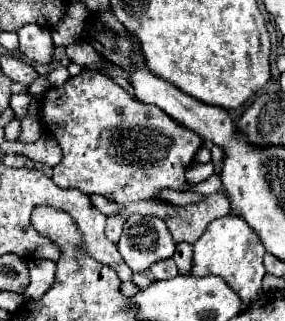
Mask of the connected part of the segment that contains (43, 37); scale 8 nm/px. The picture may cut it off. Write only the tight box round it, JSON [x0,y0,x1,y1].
[17,24,55,64]

